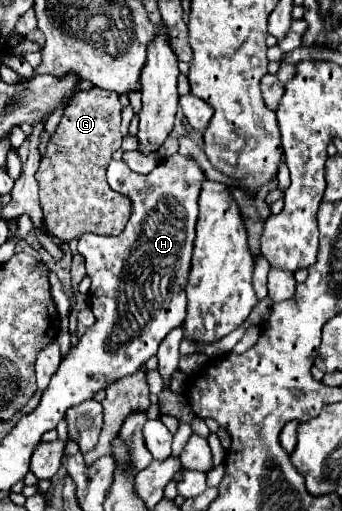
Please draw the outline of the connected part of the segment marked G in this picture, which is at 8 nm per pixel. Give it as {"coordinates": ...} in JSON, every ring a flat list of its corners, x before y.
{"coordinates":[[93,88,77,92,63,110,63,118,51,136,39,172,39,200,43,208,43,226,59,242,79,240,91,232,101,236,117,236,129,216,131,200,109,188,105,170,113,160,113,152,121,148,121,104,119,94]]}

